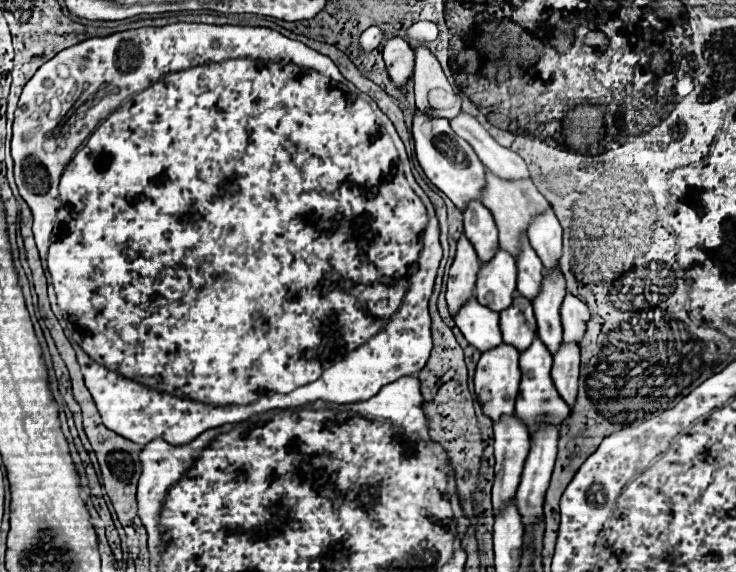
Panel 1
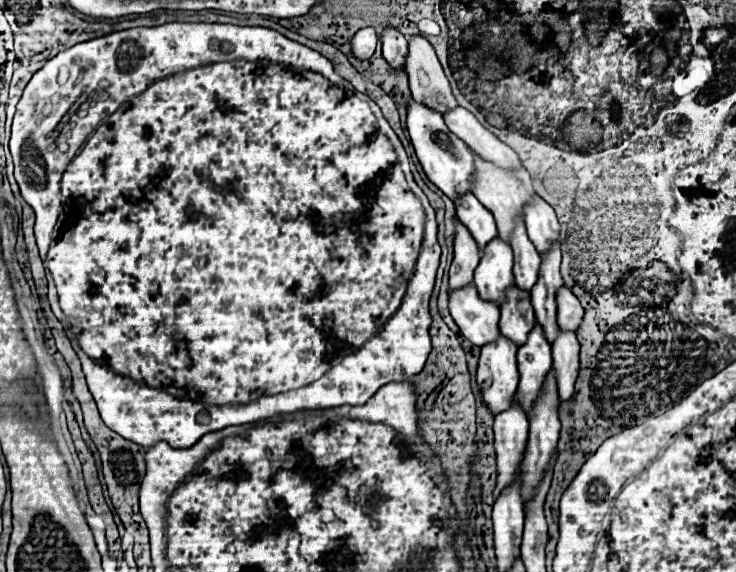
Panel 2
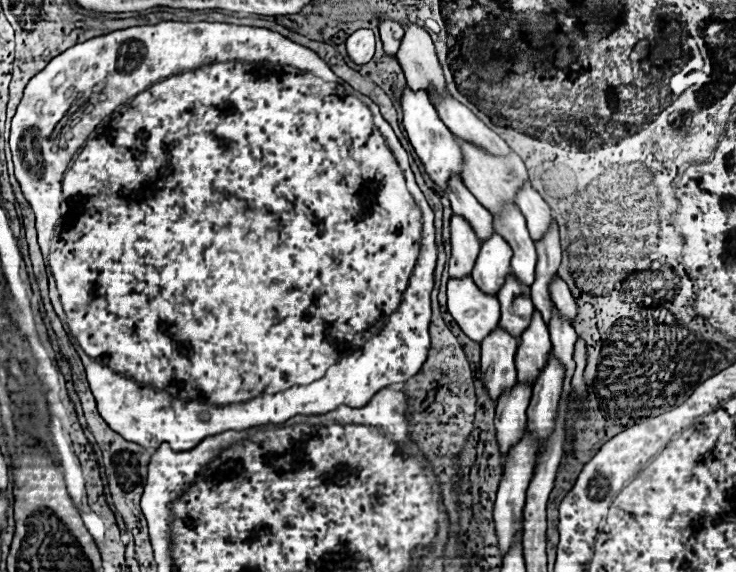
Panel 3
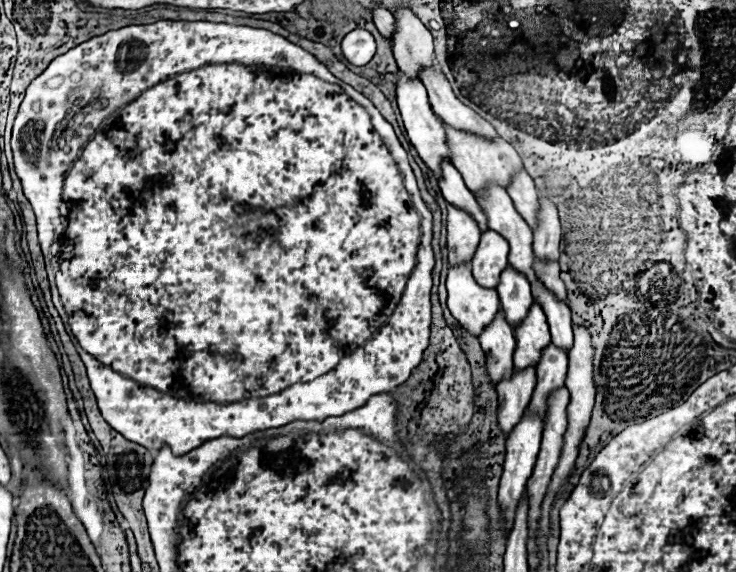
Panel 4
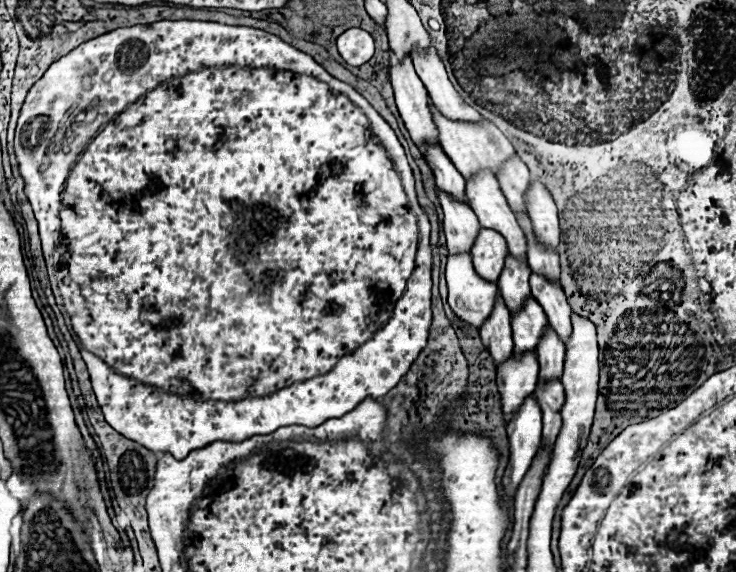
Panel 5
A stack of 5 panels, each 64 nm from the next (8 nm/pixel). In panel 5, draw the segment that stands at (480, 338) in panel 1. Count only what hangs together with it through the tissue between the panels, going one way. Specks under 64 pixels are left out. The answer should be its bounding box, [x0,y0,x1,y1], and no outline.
[446,252,496,326]

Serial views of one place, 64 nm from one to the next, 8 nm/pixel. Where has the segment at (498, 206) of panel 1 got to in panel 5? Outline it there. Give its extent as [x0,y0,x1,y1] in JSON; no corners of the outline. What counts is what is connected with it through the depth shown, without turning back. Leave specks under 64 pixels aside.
[430,102,514,178]

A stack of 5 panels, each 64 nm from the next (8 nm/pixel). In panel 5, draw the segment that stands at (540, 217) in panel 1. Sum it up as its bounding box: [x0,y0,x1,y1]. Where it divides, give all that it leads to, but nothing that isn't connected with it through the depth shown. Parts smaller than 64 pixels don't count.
[496,156,530,212]

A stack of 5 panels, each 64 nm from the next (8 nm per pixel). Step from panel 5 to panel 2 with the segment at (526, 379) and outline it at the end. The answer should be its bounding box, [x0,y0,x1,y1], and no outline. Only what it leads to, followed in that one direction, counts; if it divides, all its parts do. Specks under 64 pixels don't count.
[494,396,528,496]

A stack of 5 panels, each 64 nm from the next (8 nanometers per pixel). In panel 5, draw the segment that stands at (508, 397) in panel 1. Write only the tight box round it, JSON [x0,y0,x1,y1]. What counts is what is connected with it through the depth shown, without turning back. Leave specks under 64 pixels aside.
[480,294,512,364]

